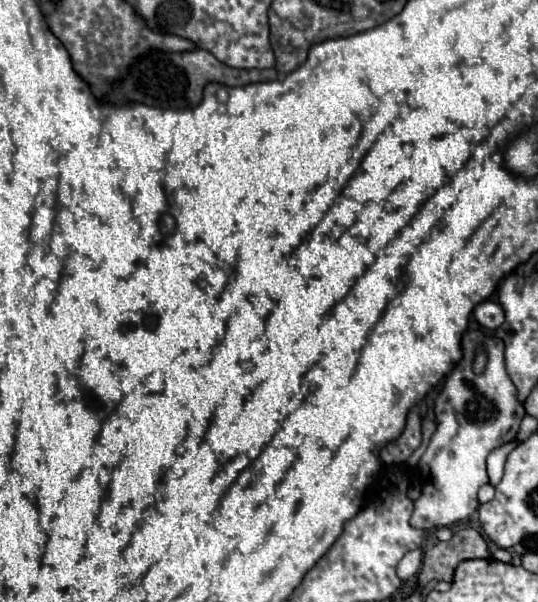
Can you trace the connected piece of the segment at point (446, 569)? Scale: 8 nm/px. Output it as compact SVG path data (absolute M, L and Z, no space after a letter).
M464 528L448 542L438 542L424 552L420 584L430 580L452 580L452 574L462 560L490 558L484 538L474 528Z

